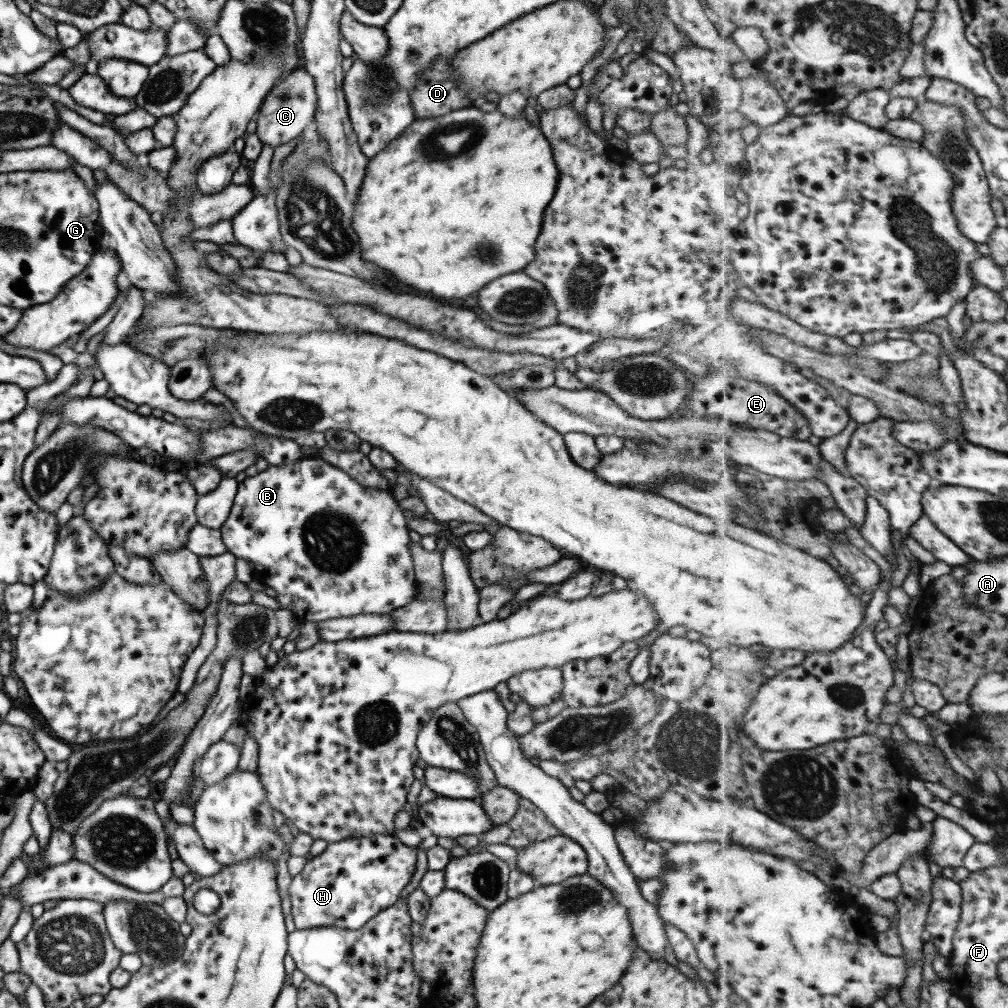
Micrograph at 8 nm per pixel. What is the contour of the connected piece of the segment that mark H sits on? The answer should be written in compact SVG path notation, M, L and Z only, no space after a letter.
M371 834L328 843L321 855L310 859L290 884L291 914L295 927L298 930L318 927L356 930L362 927L377 912L391 907L398 900L398 895L406 888L416 870L416 852L416 848L404 845L394 834Z

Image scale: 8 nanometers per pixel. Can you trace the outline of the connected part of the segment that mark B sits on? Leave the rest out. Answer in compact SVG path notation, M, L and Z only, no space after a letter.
M315 455L282 466L269 465L257 476L247 477L243 482L240 482L228 519L219 530L222 532L222 541L226 545L226 550L236 558L247 560L262 584L276 592L276 601L280 602L280 609L288 610L299 621L317 623L326 619L356 615L388 615L395 609L403 608L406 604L415 601L418 582L410 552L412 541L409 537L410 530L407 527L409 517L410 514L400 508L392 491L364 487L345 471L330 465L330 462Z

